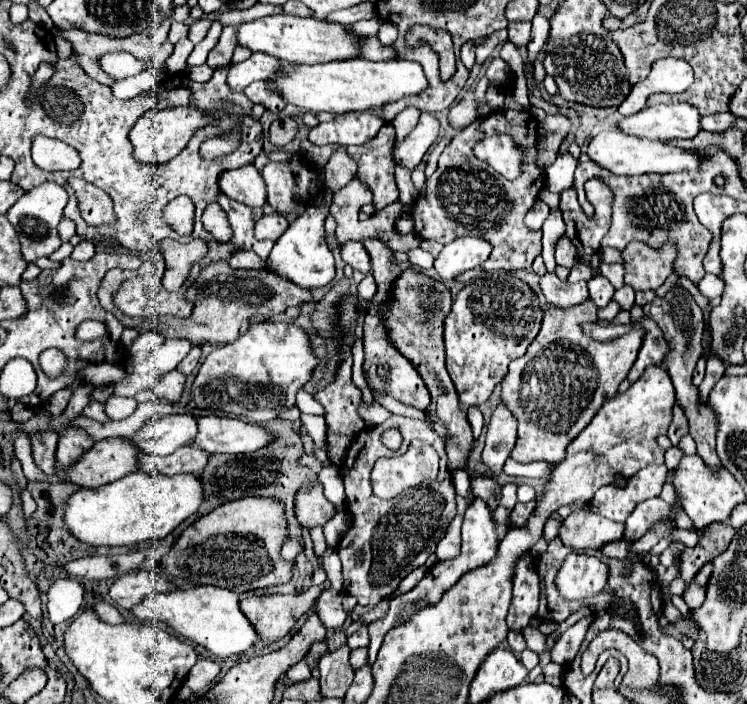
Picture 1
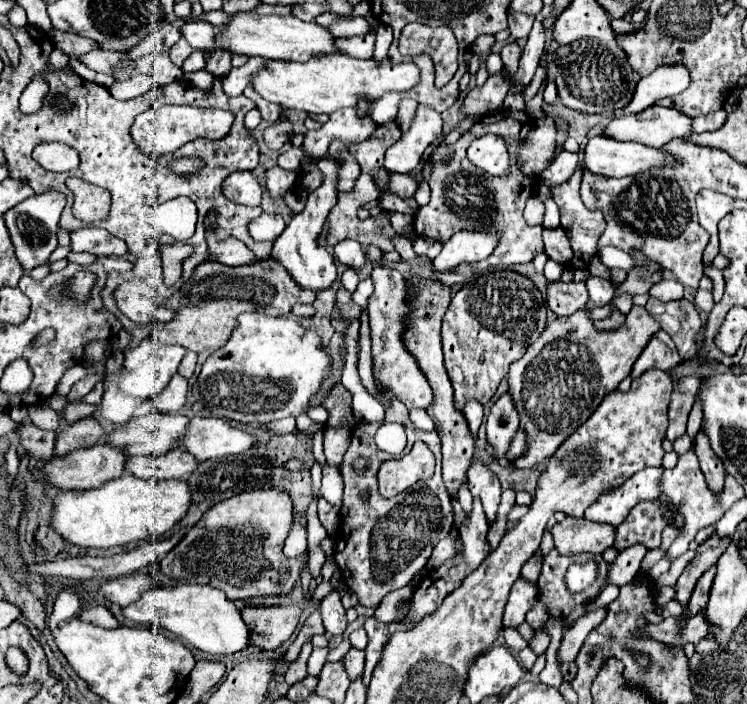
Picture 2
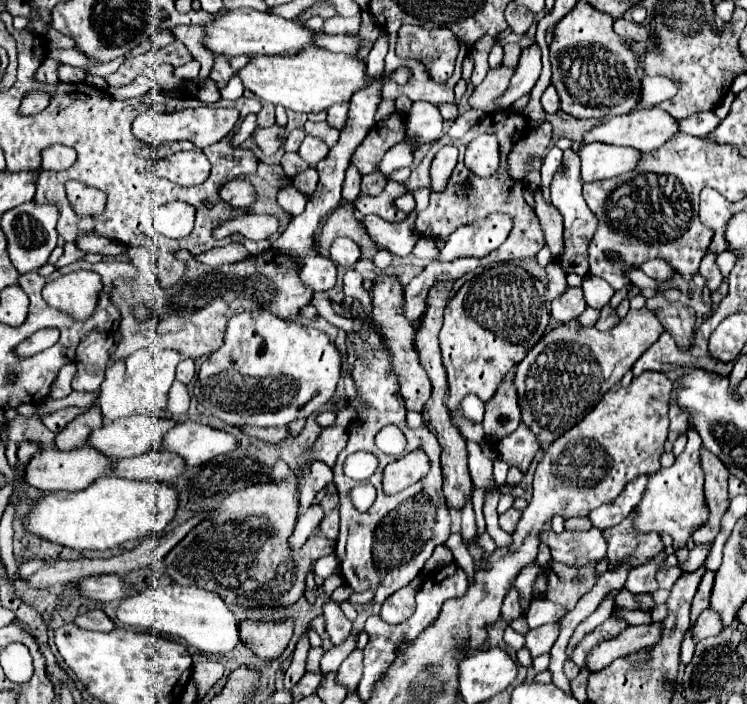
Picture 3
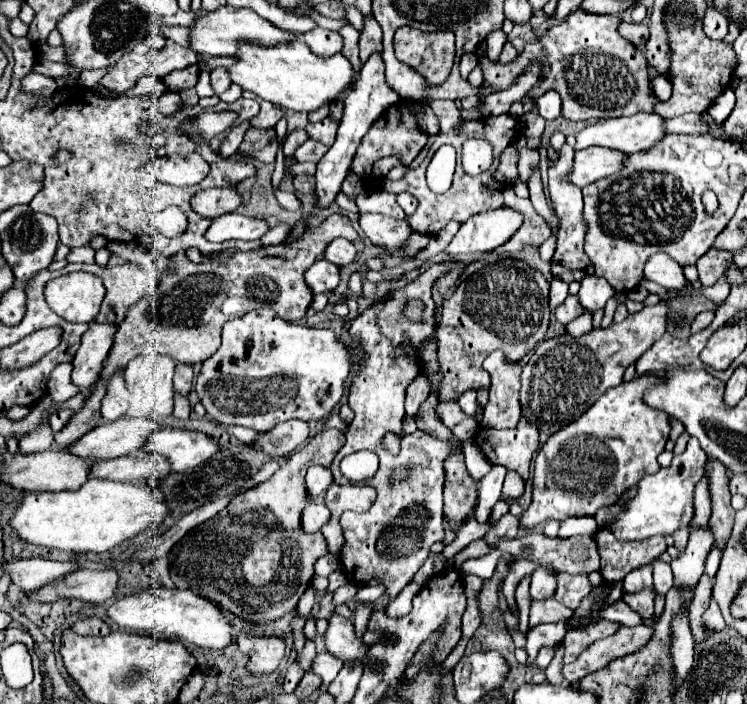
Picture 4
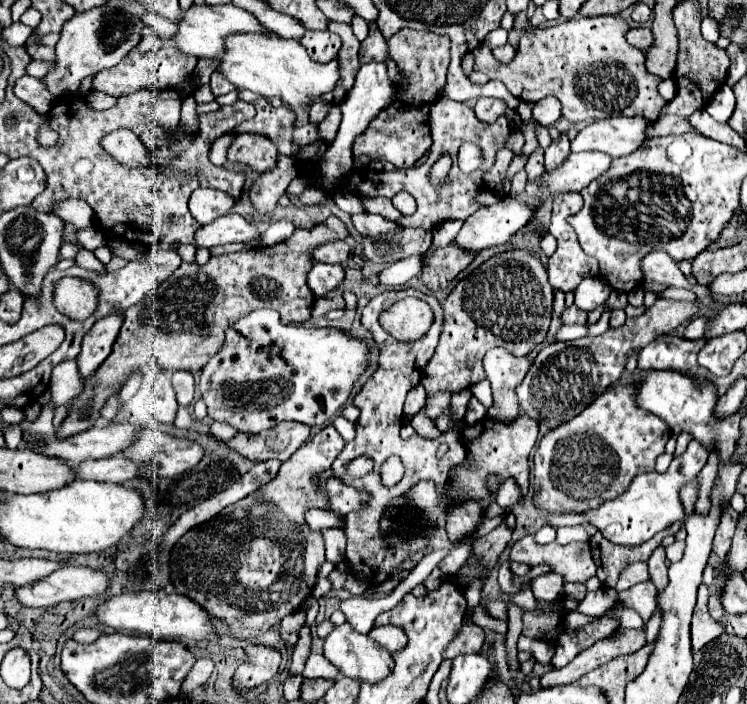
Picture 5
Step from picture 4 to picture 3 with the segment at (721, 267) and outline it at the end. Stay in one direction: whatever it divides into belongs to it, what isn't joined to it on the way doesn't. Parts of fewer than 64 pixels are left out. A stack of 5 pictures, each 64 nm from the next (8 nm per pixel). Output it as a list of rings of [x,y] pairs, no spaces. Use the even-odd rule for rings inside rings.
[[[706,254],[702,258],[702,262],[700,262],[700,274],[706,278],[706,282],[708,282],[706,286],[712,292],[720,290],[720,286],[722,286],[722,274],[720,274],[720,270],[716,266],[716,254]]]

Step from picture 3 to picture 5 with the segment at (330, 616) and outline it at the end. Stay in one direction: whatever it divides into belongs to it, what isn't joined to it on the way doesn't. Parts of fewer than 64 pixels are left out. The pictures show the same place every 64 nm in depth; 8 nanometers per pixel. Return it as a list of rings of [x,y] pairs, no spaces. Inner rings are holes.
[[[344,622],[342,626],[334,626],[334,630],[328,634],[326,642],[324,642],[324,656],[340,668],[340,674],[356,678],[356,680],[380,680],[384,676],[388,676],[388,672],[392,670],[392,656],[388,650],[380,648],[376,642],[372,642],[368,636],[358,634],[348,622]]]

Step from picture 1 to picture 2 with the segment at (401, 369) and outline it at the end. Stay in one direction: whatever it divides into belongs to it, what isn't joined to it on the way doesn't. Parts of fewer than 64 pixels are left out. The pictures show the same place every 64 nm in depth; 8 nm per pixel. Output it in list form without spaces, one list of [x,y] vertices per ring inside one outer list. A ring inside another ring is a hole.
[[[366,246],[366,256],[372,262],[372,282],[374,294],[368,300],[368,322],[370,322],[370,340],[372,340],[372,362],[374,362],[374,378],[376,384],[388,388],[406,408],[428,408],[432,402],[432,390],[424,380],[416,360],[404,350],[402,346],[402,332],[404,332],[404,288],[406,282],[402,274],[394,268],[382,264],[384,252],[376,246]]]

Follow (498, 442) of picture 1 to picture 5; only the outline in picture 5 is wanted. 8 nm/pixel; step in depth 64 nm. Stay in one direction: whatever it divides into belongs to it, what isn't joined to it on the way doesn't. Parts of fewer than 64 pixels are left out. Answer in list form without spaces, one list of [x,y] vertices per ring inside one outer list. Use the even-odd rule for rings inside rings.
[[[494,348],[484,356],[484,370],[492,384],[494,406],[488,408],[488,418],[500,422],[512,422],[518,418],[518,398],[516,388],[520,386],[528,364],[532,360],[528,356],[516,358],[504,348]]]

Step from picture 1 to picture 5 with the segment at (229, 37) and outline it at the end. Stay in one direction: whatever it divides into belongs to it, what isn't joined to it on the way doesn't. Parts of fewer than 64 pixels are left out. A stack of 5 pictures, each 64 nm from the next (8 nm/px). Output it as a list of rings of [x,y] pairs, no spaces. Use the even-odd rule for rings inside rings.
[[[214,72],[212,78],[210,78],[210,88],[214,92],[214,96],[222,96],[222,94],[228,94],[230,90],[234,90],[234,86],[220,74],[220,72]]]

